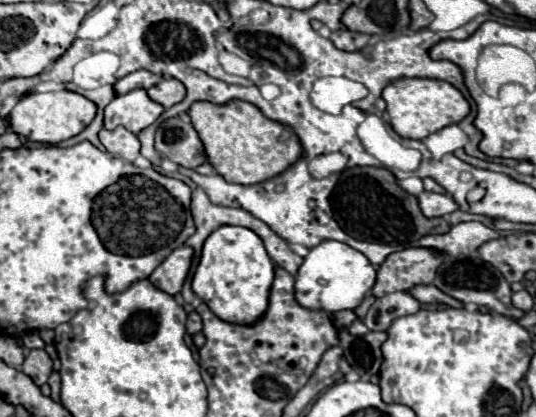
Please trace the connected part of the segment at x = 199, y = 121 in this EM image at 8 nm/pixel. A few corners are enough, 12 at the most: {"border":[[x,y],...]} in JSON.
{"border":[[243,100],[187,110],[207,162],[257,184],[303,150],[289,126]]}

